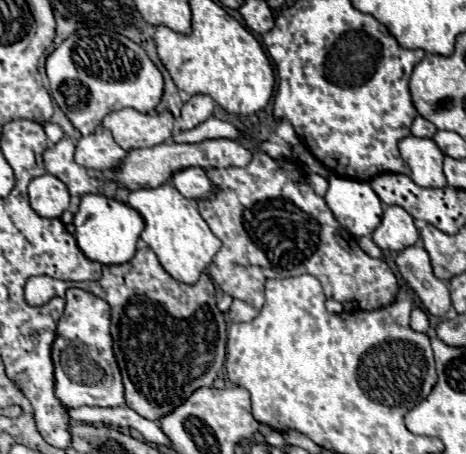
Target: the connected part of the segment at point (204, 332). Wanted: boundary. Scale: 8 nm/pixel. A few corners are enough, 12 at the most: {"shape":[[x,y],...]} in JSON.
{"shape":[[144,245],[100,281],[30,277],[30,305],[80,287],[112,309],[126,403],[160,419],[224,365],[204,273]]}

